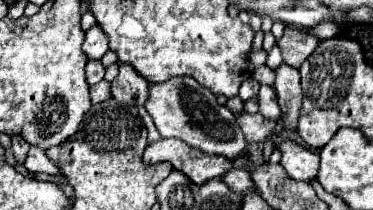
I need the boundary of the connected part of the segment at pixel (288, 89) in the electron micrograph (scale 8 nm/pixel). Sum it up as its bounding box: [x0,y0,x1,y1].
[274,64,300,130]

